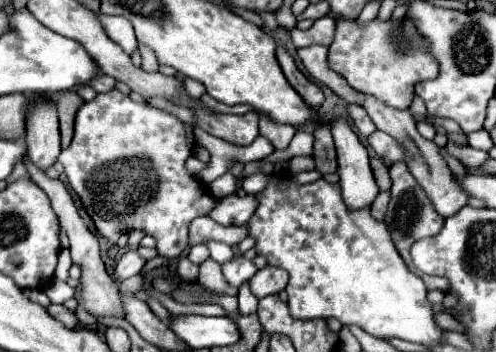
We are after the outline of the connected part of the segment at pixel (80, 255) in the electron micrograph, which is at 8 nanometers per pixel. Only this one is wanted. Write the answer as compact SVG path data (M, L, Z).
M24 157L24 165L32 177L32 181L48 195L54 213L58 215L60 225L66 229L68 239L70 239L70 253L72 253L72 261L78 263L78 267L82 269L82 277L80 277L80 297L82 297L82 307L94 315L94 317L116 317L116 319L124 319L124 309L120 305L120 293L118 293L118 285L110 279L110 275L106 273L104 261L100 257L100 245L96 235L86 227L86 223L82 221L82 217L78 215L78 209L74 205L74 199L70 195L70 191L66 189L66 185L58 179L50 179L44 171L36 169L28 157Z

